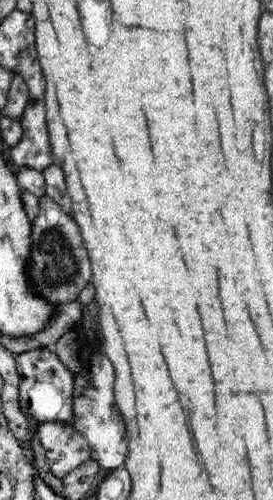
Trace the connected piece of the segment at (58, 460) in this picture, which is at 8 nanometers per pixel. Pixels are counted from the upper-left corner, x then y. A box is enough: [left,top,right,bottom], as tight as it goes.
[35,424,92,478]

